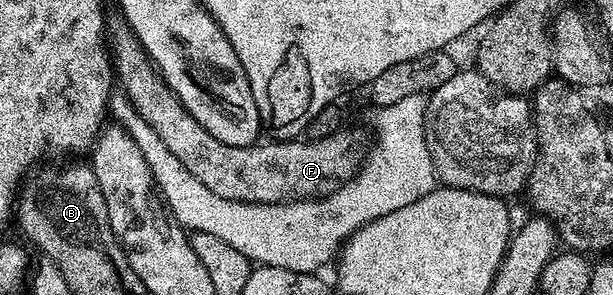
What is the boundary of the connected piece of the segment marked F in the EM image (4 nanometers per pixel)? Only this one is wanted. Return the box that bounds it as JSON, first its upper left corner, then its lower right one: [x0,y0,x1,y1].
[110,24,370,204]

